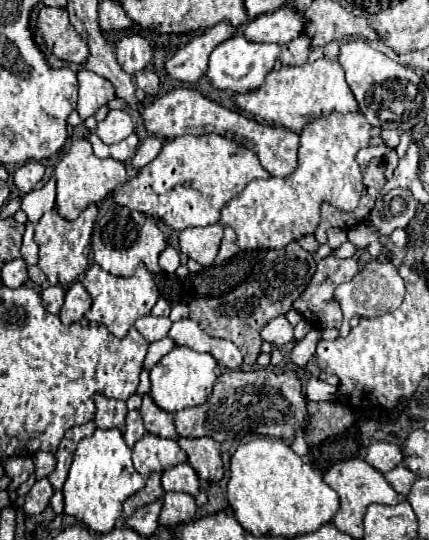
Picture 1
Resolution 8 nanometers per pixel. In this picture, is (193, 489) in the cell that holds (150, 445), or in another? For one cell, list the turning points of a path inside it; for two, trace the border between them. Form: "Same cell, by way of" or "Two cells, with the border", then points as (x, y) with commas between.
Two cells, with the border (161, 475), (166, 470), (170, 470), (170, 468), (188, 461)

